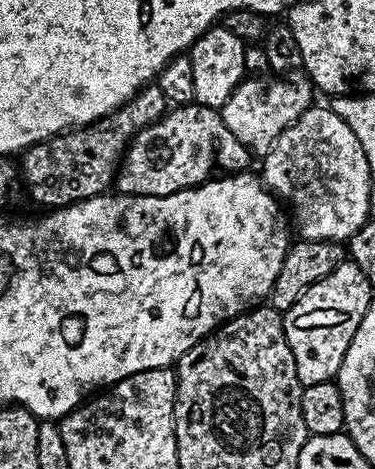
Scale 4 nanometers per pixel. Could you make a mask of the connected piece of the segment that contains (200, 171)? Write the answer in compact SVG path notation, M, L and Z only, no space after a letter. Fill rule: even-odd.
M196 102L183 103L167 110L166 114L152 125L137 131L122 157L116 176L116 187L124 195L167 195L197 187L215 173L245 172L250 162L252 156L249 149L240 141L236 141L236 137L232 137L232 131L228 129L228 125L224 125L221 110Z

